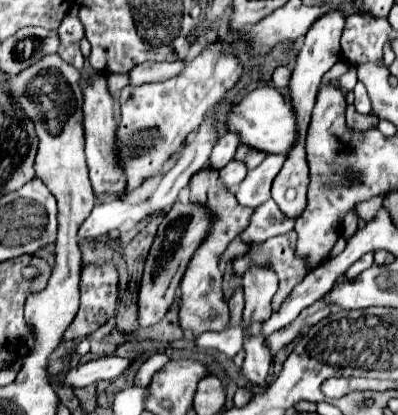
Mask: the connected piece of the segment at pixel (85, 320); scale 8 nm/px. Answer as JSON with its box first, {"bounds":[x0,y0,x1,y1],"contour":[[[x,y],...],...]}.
{"bounds":[65,263,117,341],"contour":[[[113,263],[83,265],[81,307],[65,331],[65,341],[83,339],[107,323],[117,309],[117,269]]]}

